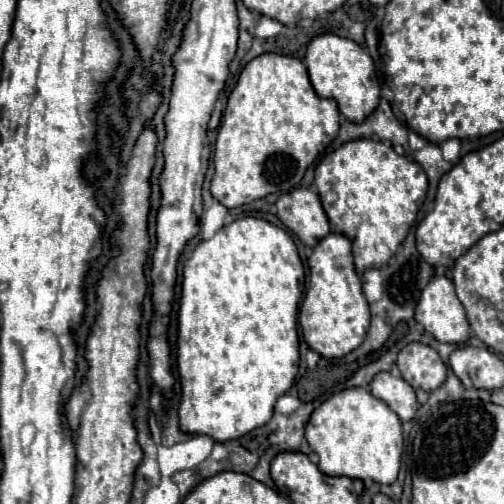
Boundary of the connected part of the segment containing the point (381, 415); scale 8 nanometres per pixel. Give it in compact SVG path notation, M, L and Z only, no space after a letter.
M366 387L344 389L324 401L306 423L310 449L320 457L320 471L330 477L350 477L392 485L398 479L404 447L402 425Z

